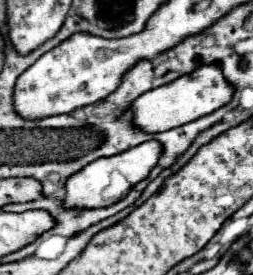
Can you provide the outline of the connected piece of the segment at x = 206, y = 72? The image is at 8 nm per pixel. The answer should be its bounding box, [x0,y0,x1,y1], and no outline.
[134,64,234,132]

